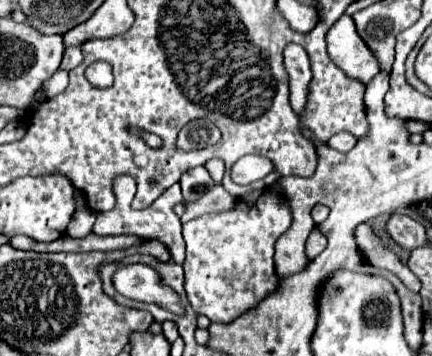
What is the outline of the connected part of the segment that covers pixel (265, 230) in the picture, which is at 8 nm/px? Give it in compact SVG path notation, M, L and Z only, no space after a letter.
M279 183L261 191L253 189L241 195L229 211L207 213L183 223L183 239L187 243L187 259L183 263L185 293L197 315L207 315L211 321L219 321L219 323L229 323L237 319L241 313L253 309L271 291L275 291L279 281L273 260L275 242L281 237L281 233L285 233L291 227L293 213L283 197Z

